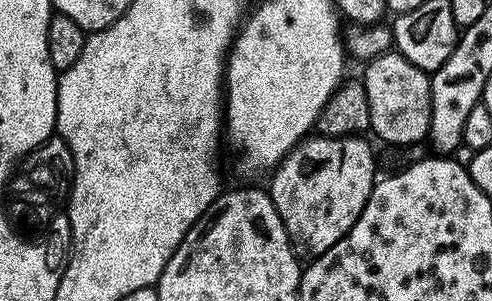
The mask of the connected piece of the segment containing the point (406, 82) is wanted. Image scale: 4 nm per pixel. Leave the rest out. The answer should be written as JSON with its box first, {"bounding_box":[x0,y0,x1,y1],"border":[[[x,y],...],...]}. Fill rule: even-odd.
{"bounding_box":[361,50,431,144],"border":[[[398,50],[381,54],[377,58],[366,61],[367,68],[361,73],[365,86],[365,94],[369,94],[369,118],[371,132],[379,135],[387,144],[415,144],[418,140],[426,141],[431,131],[431,77],[421,71],[413,62],[404,58]]]}

